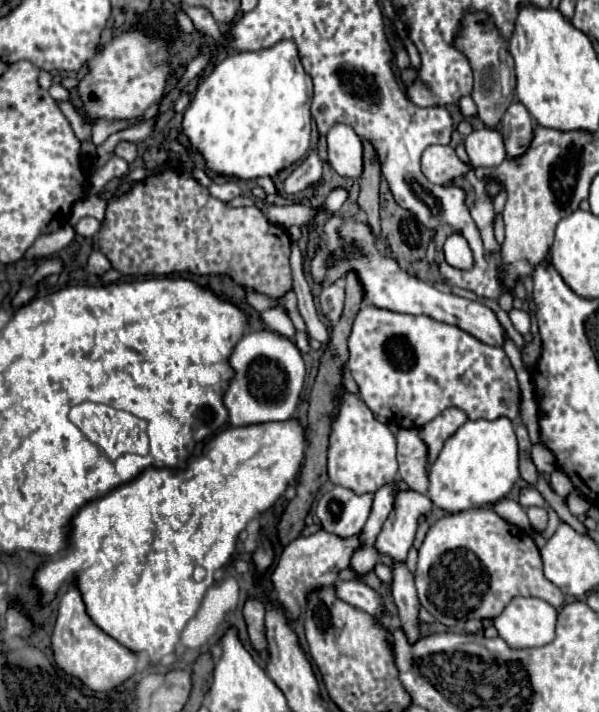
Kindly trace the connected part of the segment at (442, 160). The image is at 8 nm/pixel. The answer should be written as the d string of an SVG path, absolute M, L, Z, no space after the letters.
M449 145L427 147L421 157L421 167L425 177L437 185L453 183L467 173L467 165L459 161L455 149L451 149Z

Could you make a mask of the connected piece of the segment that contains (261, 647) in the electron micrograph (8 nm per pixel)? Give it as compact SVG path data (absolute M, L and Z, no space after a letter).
M249 599L243 607L243 615L247 619L247 627L249 627L249 637L253 647L265 657L265 631L263 631L263 617L265 617L265 609L263 609L263 601L255 601Z

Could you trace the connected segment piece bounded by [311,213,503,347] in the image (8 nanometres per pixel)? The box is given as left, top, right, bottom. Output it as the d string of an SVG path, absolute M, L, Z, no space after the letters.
M331 213L327 221L321 225L321 237L325 241L325 251L317 247L311 259L313 283L321 285L327 277L327 271L329 271L329 283L343 281L347 273L353 271L359 279L359 285L363 287L363 301L373 307L395 311L395 313L429 315L437 321L461 327L463 331L467 331L469 335L477 337L487 345L497 345L497 347L503 345L503 327L499 325L499 321L495 321L495 313L489 307L477 301L457 297L451 291L449 293L439 291L435 285L421 281L419 277L403 271L393 257L387 257L379 249L379 243L367 221L357 221L355 217L349 217L349 225L343 225L343 217Z

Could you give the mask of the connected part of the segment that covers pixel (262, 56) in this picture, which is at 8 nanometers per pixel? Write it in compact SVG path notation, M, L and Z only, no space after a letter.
M281 39L269 49L231 53L223 57L211 75L197 87L191 107L183 117L183 133L201 151L207 165L221 175L239 179L273 177L281 169L299 161L309 149L311 137L311 99L313 81L301 65L293 39Z

